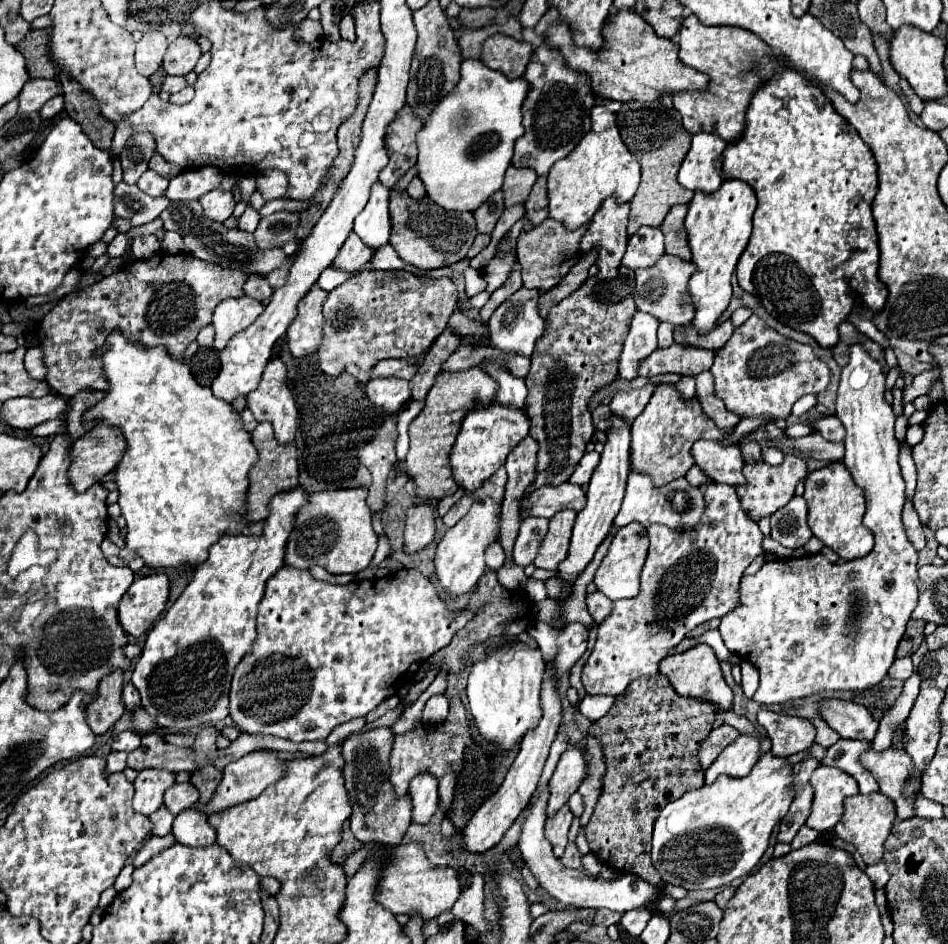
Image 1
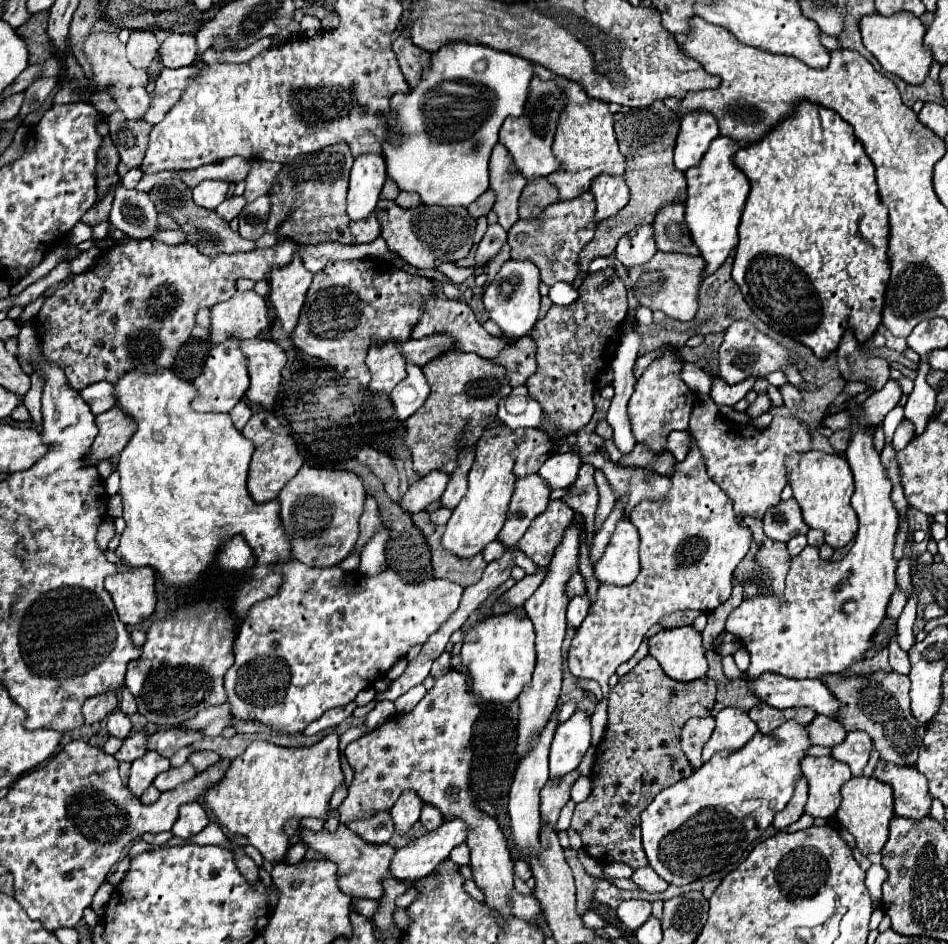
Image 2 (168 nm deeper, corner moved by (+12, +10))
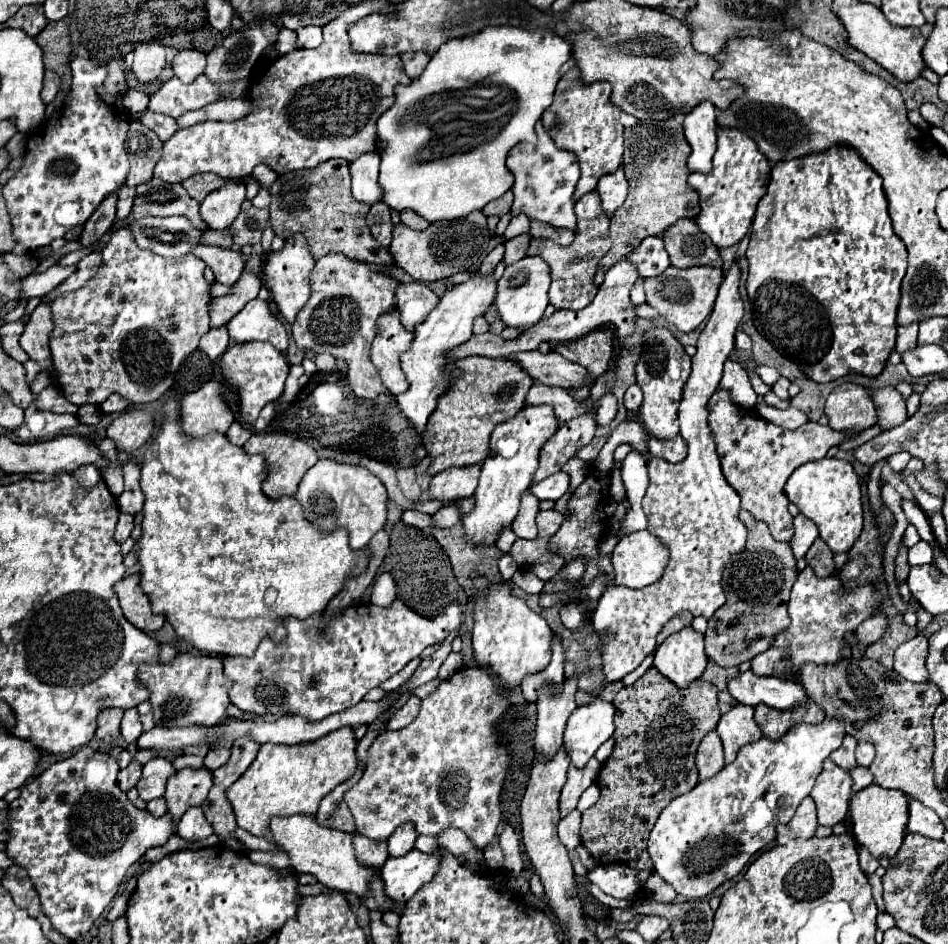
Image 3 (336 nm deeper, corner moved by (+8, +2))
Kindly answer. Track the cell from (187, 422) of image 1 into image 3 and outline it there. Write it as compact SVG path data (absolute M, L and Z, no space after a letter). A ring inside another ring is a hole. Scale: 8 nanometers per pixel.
M170 398L164 404L164 424L160 426L156 438L148 444L148 450L144 454L144 462L142 462L142 478L140 478L140 486L142 492L146 496L144 502L144 520L142 520L142 528L144 534L138 540L138 564L140 564L140 586L142 590L148 594L150 604L152 604L152 612L154 614L164 614L168 618L168 622L172 624L172 628L176 630L176 634L180 638L184 638L188 644L192 644L194 648L198 648L204 654L214 654L214 656L252 656L258 648L258 644L262 642L262 638L272 638L272 640L282 640L286 636L284 632L284 620L286 618L298 618L298 620L306 620L318 612L324 612L328 602L344 588L346 578L356 578L360 576L370 562L370 554L368 554L368 546L360 548L360 550L352 550L348 544L348 532L344 528L336 528L332 532L322 532L320 528L316 528L312 522L308 522L304 518L304 510L300 508L300 502L294 496L284 496L284 500L272 500L262 492L262 482L268 476L268 464L262 456L250 456L244 452L244 448L238 448L234 444L228 442L228 438L224 434L208 434L204 438L190 438L182 432L180 426L180 404Z

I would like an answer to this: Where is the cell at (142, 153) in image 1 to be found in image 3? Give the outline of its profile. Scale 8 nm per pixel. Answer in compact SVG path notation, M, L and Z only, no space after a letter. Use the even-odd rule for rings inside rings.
M140 122L130 124L126 150L130 158L130 172L128 172L128 186L138 186L142 182L152 180L154 166L162 156L162 142L150 128L144 128Z

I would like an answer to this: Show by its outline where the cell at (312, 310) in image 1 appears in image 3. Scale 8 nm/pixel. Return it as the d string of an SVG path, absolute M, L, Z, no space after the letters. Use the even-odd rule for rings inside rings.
M296 234L296 236L290 236L286 242L284 242L284 248L278 250L278 252L270 252L264 260L264 272L262 272L262 280L264 280L264 286L270 290L274 302L278 304L278 310L280 314L292 324L298 310L306 304L308 296L310 296L310 272L314 268L316 260L312 258L310 254L310 248L308 248L308 240L304 240L304 236Z

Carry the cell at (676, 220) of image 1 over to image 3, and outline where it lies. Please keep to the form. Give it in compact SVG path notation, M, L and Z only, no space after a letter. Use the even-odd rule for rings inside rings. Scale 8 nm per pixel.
M678 220L664 232L664 246L670 254L670 262L676 268L692 266L716 266L722 268L722 258L718 248L696 228L694 220Z

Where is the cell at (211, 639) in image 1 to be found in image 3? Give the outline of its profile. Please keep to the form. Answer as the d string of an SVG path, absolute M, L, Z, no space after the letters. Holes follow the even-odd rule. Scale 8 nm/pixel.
M180 654L172 664L156 664L144 668L154 676L150 702L156 726L216 726L218 720L224 720L226 706L230 704L230 682L222 674L222 660L218 656Z

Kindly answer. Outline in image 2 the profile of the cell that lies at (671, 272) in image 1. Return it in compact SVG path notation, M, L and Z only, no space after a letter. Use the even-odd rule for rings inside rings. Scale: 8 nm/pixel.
M656 252L648 264L632 266L628 270L632 290L636 300L650 308L650 310L662 310L666 316L674 320L692 320L698 310L698 288L700 278L704 270L704 260L700 256L686 256L686 254L674 254L674 252Z

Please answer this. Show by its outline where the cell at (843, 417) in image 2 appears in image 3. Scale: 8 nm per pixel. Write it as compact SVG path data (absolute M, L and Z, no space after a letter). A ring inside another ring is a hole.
M716 390L710 398L708 410L710 428L714 432L716 450L722 462L722 472L728 484L742 498L742 508L748 510L756 520L766 522L776 540L790 542L794 526L788 512L790 502L782 492L788 476L796 466L824 458L832 446L838 446L850 436L844 432L834 432L830 426L822 426L816 422L808 422L798 430L784 430L758 416L756 410L734 404L728 390Z

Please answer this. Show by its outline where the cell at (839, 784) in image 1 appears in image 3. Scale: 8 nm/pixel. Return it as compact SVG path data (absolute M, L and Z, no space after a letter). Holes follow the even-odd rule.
M826 760L810 796L814 798L818 808L818 822L822 826L834 826L848 814L852 776L836 766L832 760Z

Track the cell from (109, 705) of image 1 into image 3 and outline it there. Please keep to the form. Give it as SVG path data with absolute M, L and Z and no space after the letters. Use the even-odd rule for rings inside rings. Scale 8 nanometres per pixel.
M108 708L102 710L98 716L98 730L96 738L104 742L114 742L120 736L120 720L122 720L124 710L120 708Z

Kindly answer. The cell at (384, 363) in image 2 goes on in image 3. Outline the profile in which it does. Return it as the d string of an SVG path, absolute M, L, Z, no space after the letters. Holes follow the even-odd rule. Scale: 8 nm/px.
M392 308L376 320L376 338L372 342L372 364L380 372L382 384L394 394L408 390L408 380L400 368L400 354L412 344L412 332L400 324L400 312Z

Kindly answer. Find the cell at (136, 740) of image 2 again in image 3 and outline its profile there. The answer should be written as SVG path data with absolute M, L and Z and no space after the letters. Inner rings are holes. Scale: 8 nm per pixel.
M132 760L130 766L124 768L124 770L120 770L120 774L118 774L120 790L122 790L122 792L128 792L130 788L134 788L134 786L138 784L140 776L142 776L142 764L136 762L136 760Z

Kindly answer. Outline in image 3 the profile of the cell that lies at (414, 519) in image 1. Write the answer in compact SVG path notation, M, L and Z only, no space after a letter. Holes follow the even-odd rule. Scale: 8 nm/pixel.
M472 464L468 468L446 468L432 478L428 492L432 494L432 498L444 502L470 498L476 492L480 468L482 464Z

